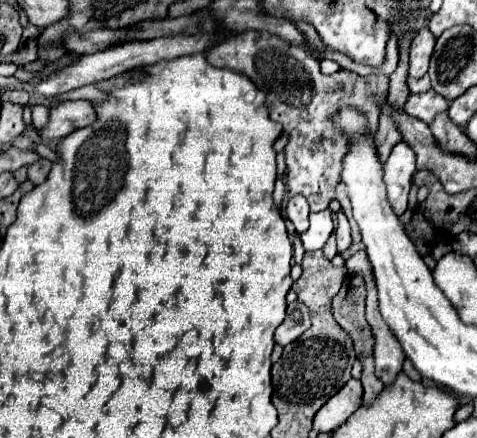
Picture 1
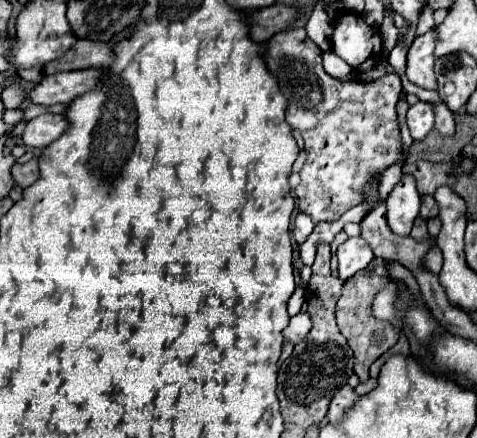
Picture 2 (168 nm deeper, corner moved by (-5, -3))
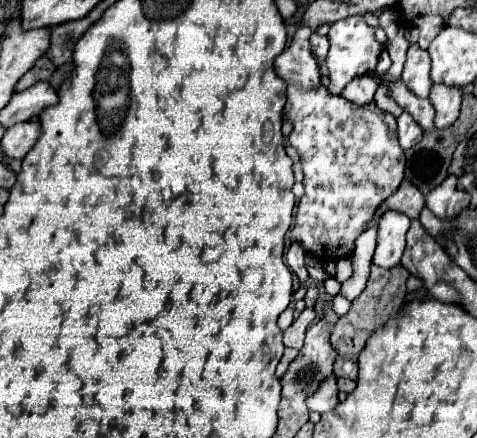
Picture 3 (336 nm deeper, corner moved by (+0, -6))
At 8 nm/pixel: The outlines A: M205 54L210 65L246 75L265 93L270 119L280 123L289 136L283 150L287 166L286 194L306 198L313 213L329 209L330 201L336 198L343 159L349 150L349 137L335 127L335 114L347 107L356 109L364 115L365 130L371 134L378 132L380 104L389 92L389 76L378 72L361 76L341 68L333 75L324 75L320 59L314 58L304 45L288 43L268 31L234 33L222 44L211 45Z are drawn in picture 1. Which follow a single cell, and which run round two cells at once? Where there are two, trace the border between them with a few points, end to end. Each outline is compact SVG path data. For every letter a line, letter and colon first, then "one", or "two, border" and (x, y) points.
A: one

